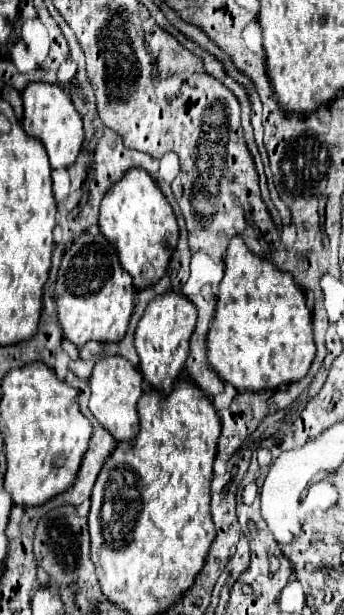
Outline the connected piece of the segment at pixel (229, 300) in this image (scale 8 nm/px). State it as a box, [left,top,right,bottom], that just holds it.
[207,234,317,390]

